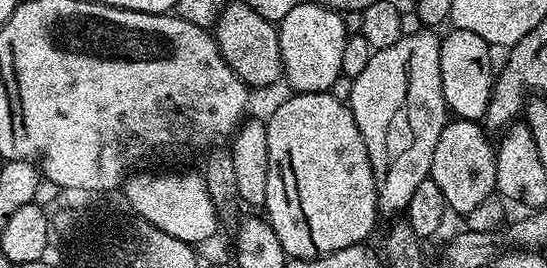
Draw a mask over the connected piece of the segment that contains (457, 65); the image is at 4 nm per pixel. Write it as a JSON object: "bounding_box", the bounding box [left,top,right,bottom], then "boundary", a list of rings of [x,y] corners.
{"bounding_box":[439,28,495,121],"boundary":[[[453,28],[449,33],[441,36],[441,49],[439,50],[439,70],[443,78],[443,98],[446,109],[456,119],[484,121],[485,111],[489,105],[489,99],[493,93],[493,81],[495,79],[495,68],[493,72],[493,56],[490,44],[479,34],[471,34],[471,30]]]}

